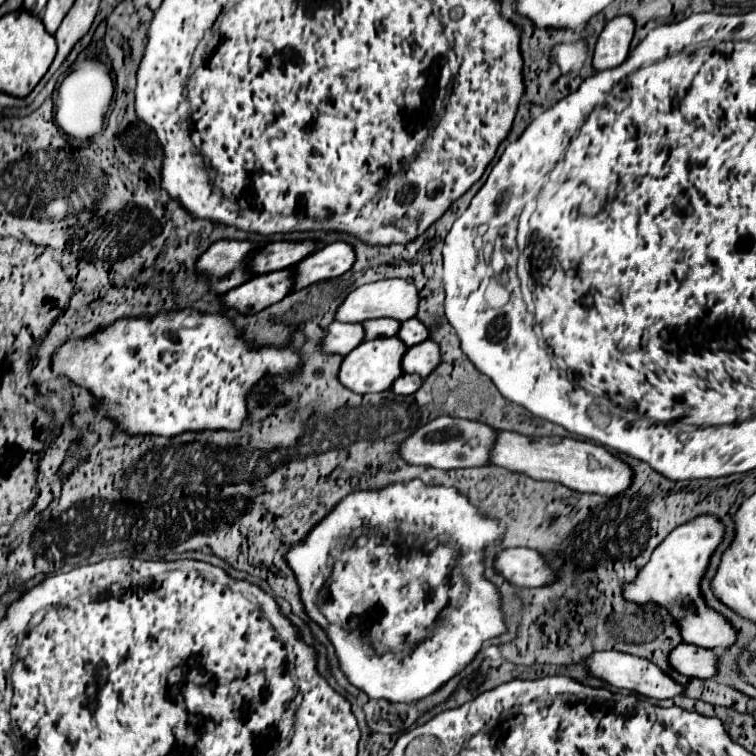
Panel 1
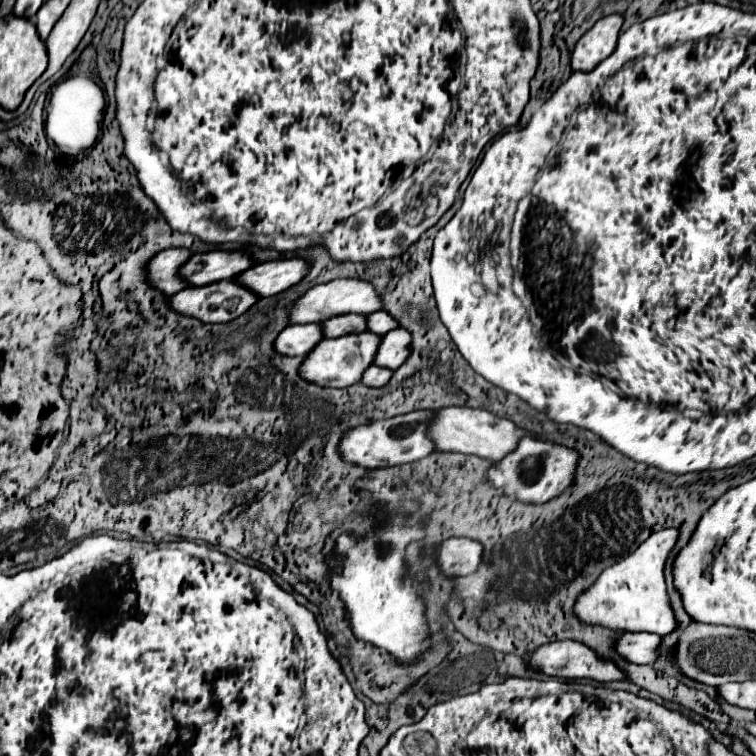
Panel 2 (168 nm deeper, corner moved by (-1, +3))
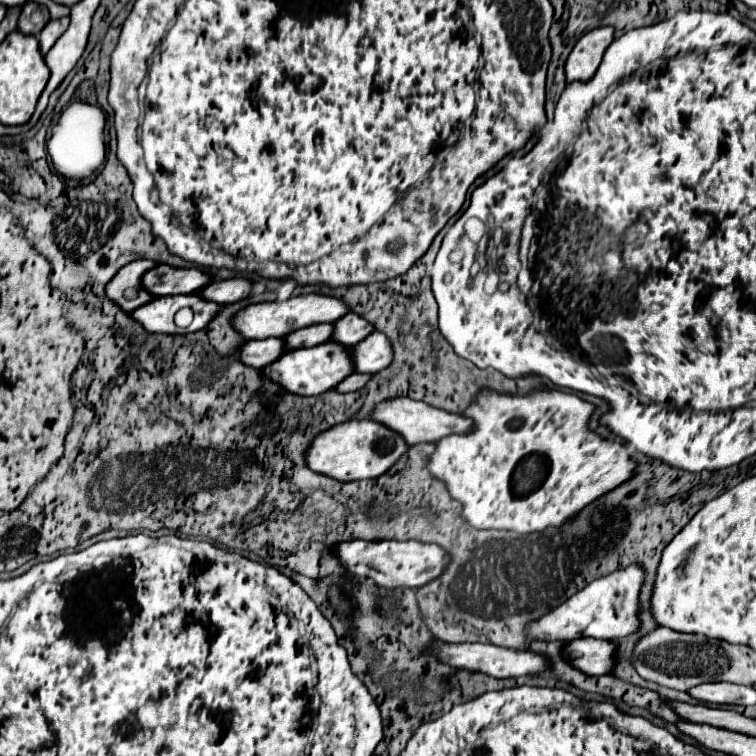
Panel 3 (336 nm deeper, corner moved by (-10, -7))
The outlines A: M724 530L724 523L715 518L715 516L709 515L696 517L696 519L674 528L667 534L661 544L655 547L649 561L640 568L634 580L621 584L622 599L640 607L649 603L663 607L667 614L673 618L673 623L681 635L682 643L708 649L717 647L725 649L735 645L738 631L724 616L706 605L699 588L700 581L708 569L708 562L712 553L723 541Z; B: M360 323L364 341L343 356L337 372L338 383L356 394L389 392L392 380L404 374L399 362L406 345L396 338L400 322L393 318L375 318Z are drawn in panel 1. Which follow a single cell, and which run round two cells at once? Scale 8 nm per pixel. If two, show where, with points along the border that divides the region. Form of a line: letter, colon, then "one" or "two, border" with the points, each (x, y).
A: one
B: two, border (395, 337), (378, 336), (364, 341)

